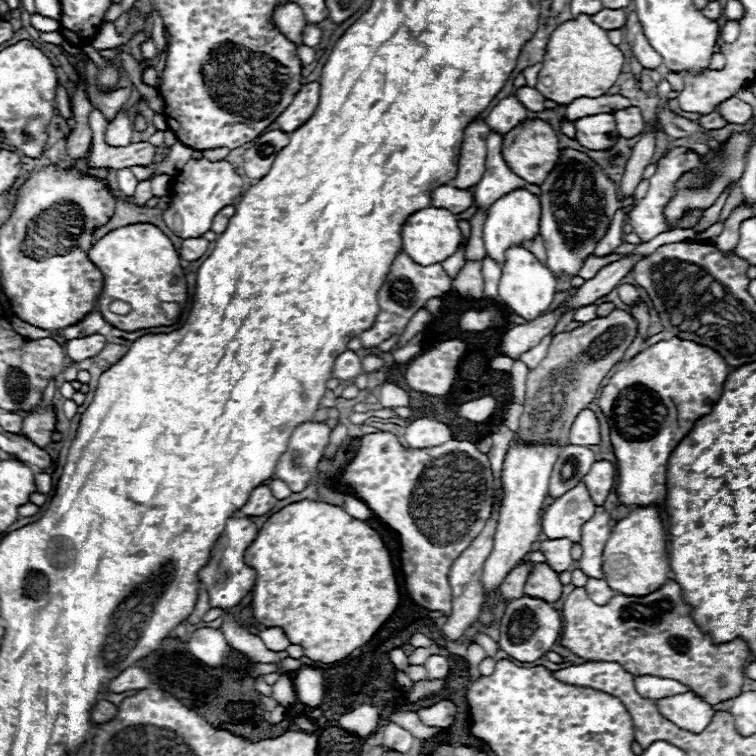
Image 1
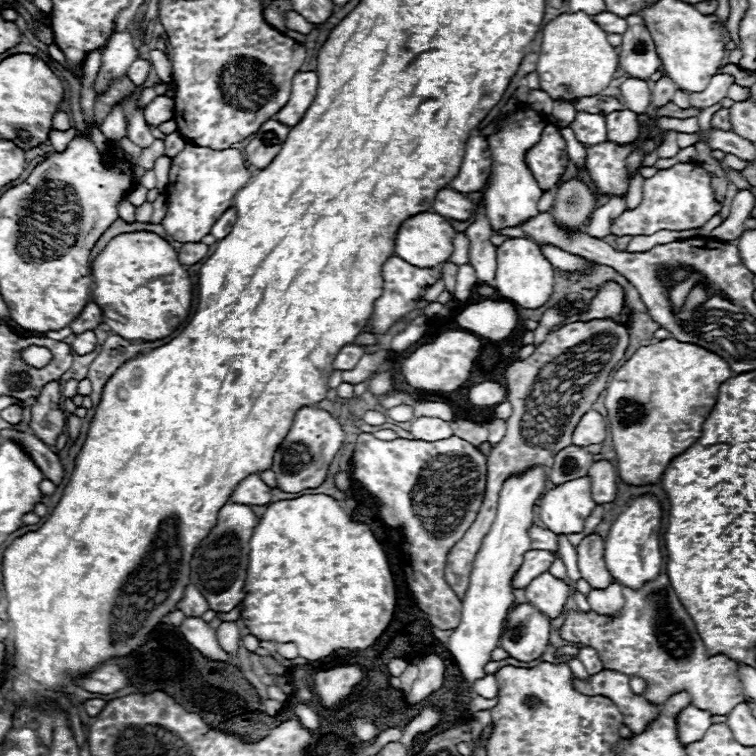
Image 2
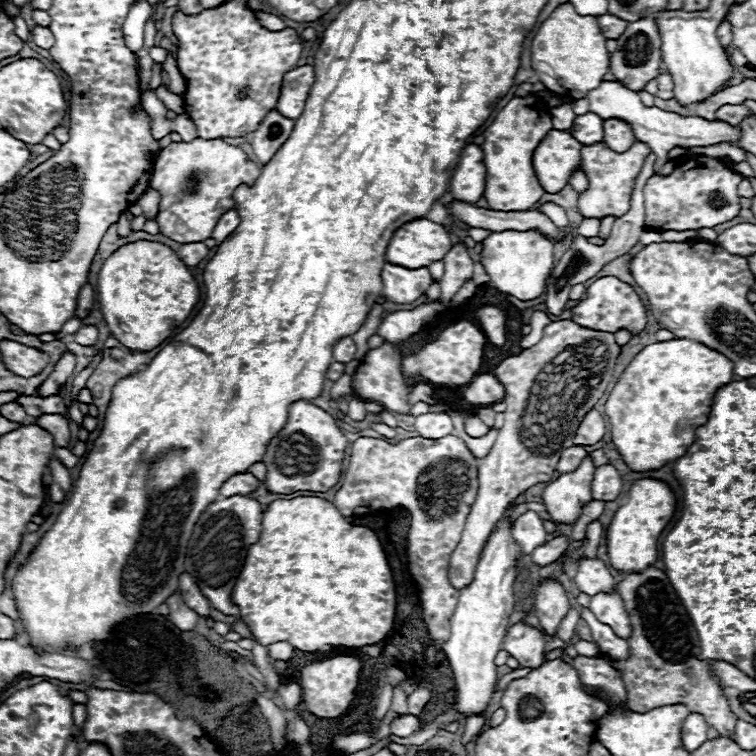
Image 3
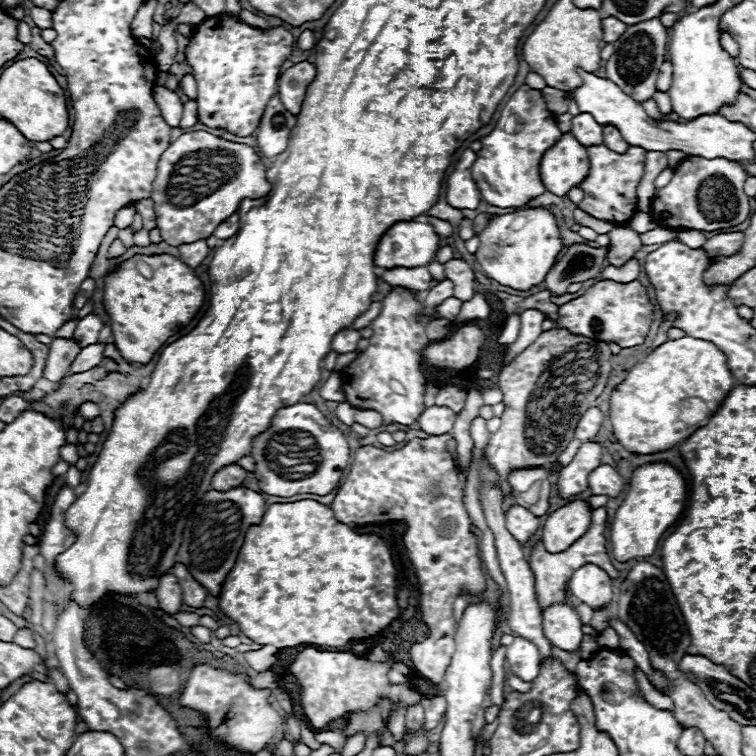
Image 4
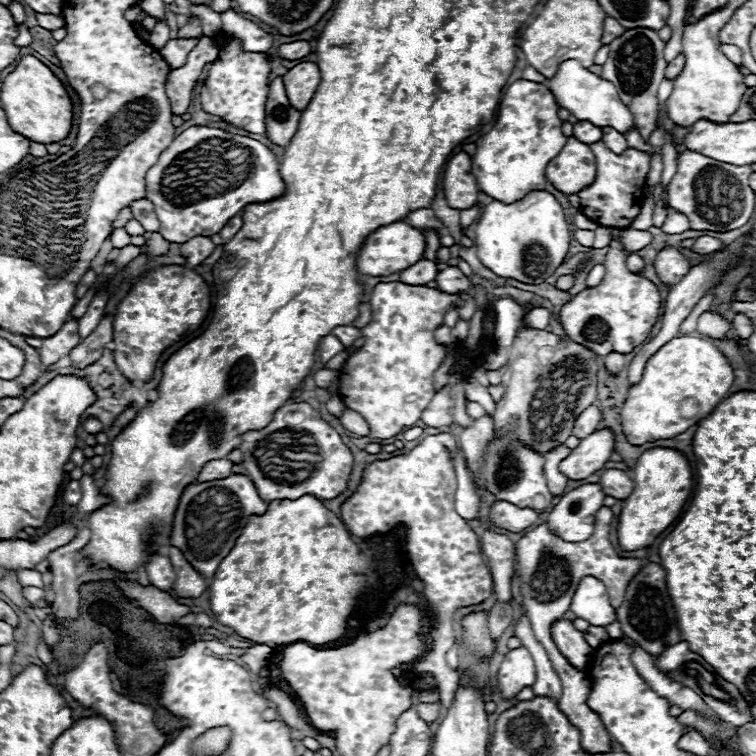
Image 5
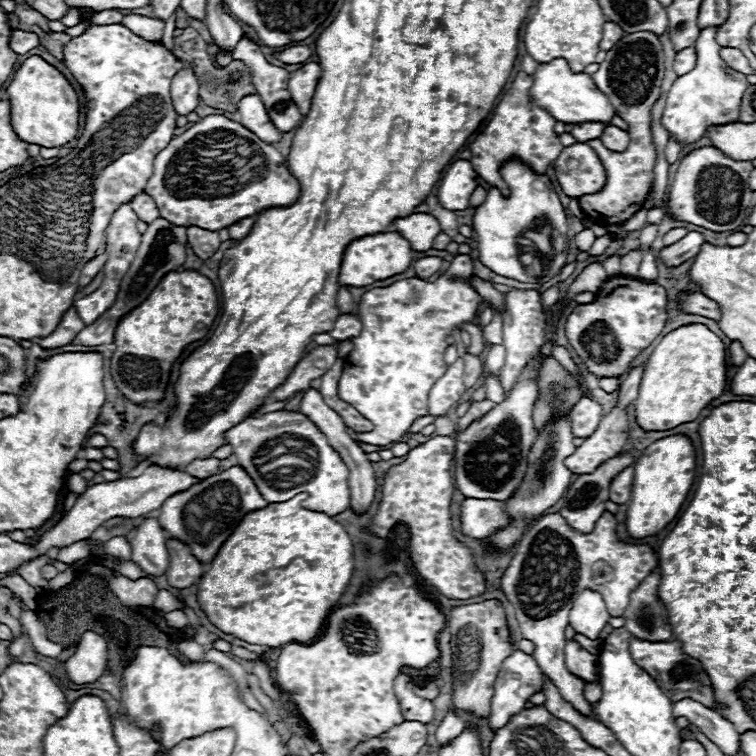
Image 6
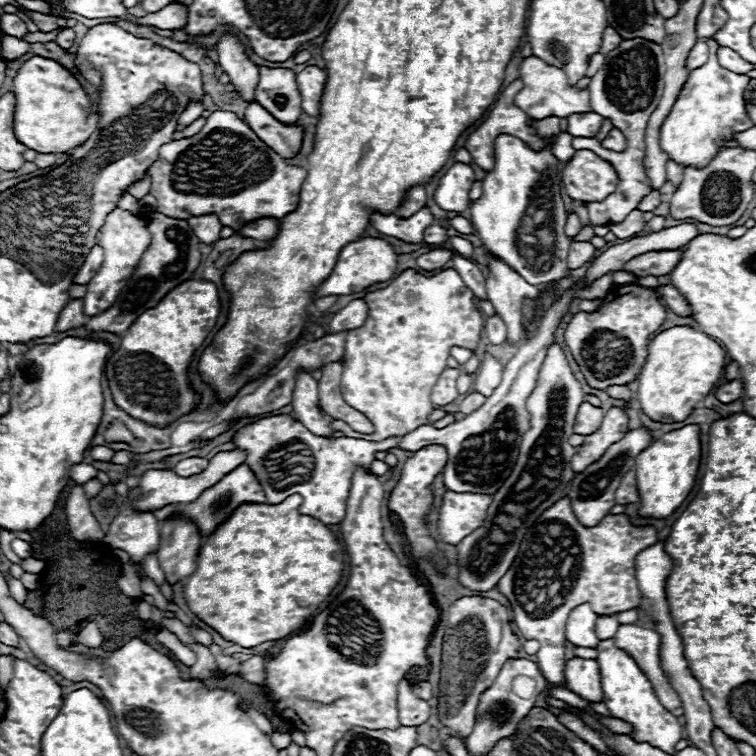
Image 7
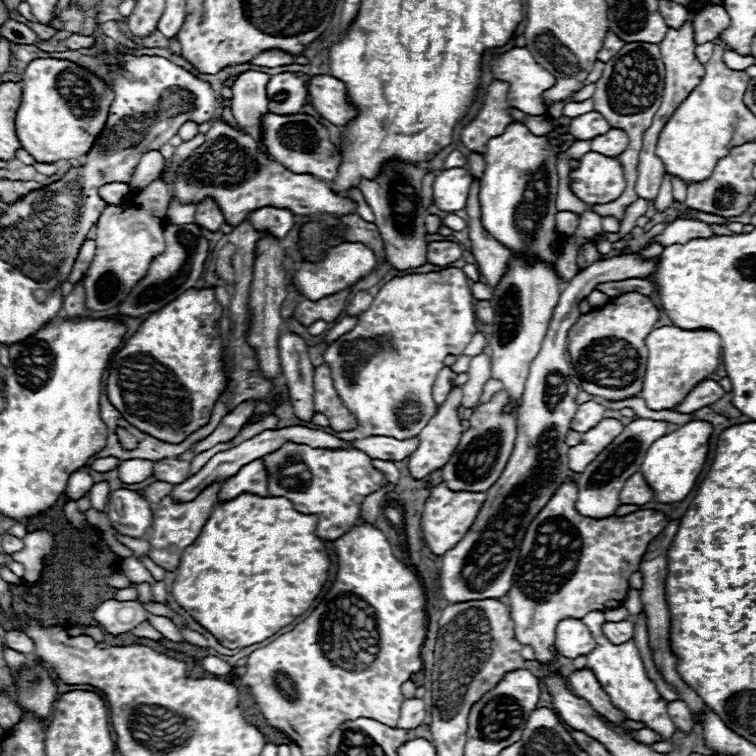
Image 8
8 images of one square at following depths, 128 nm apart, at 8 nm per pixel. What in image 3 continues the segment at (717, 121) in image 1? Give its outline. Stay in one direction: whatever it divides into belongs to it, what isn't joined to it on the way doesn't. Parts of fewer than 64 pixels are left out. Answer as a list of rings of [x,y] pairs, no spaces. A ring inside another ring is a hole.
[[[724,104],[724,106],[718,108],[716,118],[718,118],[718,120],[724,120],[724,122],[728,122],[728,124],[732,124],[732,126],[736,126],[736,124],[740,124],[746,116],[752,116],[752,114],[754,114],[754,112],[752,112],[748,106],[744,106],[744,104]]]

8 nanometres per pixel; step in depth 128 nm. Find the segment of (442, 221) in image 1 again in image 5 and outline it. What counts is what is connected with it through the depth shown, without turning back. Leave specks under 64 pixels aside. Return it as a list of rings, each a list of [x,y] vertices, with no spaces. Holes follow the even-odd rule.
[[[394,222],[374,230],[362,244],[356,260],[356,268],[362,276],[390,276],[416,264],[424,254],[424,236],[420,230],[406,222]]]

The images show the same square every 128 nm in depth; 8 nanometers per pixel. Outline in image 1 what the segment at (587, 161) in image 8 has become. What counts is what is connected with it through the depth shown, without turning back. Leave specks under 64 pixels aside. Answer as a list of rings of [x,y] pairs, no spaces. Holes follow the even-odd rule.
[[[526,120],[504,136],[502,156],[516,176],[524,178],[528,184],[540,186],[540,184],[544,184],[546,176],[554,170],[554,164],[558,164],[558,156],[560,156],[558,136],[550,124],[546,124],[542,120]]]

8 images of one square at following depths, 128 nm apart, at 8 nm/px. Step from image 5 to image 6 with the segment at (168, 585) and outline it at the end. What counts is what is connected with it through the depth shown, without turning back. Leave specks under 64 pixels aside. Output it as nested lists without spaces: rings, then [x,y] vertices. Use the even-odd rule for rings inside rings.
[[[142,518],[138,526],[126,534],[126,540],[132,546],[130,560],[138,564],[146,574],[164,574],[168,568],[166,538],[168,532],[158,524],[156,518]]]

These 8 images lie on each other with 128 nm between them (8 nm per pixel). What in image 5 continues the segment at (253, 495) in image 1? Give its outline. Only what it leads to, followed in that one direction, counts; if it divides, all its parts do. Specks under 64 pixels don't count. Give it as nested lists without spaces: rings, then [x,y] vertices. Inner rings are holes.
[[[222,458],[222,460],[210,460],[204,464],[202,472],[198,474],[198,482],[206,482],[206,480],[218,480],[218,478],[226,478],[232,474],[232,462]]]

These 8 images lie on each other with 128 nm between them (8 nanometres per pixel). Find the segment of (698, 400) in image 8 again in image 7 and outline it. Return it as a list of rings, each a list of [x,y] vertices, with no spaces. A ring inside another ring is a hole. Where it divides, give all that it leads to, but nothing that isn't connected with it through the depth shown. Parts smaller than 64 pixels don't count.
[[[732,380],[732,382],[728,382],[728,384],[722,384],[722,386],[714,392],[714,396],[716,396],[720,402],[724,402],[724,404],[738,400],[740,394],[742,394],[742,382],[740,382],[740,380]]]

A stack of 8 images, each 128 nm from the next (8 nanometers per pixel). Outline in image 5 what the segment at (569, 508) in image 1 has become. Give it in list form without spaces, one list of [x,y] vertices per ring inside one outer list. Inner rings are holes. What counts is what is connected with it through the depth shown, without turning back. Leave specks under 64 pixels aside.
[[[602,428],[582,438],[580,444],[562,460],[560,468],[570,480],[582,480],[604,468],[616,446],[616,436],[610,428]]]

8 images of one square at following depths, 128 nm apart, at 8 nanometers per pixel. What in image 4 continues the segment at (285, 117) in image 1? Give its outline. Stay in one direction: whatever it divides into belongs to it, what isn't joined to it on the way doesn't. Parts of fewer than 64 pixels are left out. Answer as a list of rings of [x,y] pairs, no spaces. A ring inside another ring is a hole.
[[[300,62],[288,68],[280,78],[278,78],[278,94],[288,112],[294,116],[300,112],[304,96],[312,80],[316,78],[316,66],[310,62]]]

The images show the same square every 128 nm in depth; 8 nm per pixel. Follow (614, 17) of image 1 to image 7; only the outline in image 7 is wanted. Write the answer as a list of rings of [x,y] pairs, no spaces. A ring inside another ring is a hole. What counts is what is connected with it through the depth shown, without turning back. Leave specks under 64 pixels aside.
[[[606,28],[604,38],[602,38],[602,48],[600,48],[600,52],[602,52],[602,54],[612,52],[614,48],[618,48],[618,44],[620,44],[620,42],[622,42],[622,38],[618,36],[618,32],[616,32],[614,28]]]

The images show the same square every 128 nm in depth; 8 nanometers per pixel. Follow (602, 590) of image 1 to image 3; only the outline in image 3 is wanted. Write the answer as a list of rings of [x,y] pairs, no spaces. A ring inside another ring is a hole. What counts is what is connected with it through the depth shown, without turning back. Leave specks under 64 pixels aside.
[[[616,590],[610,592],[610,594],[596,594],[590,600],[590,610],[594,612],[594,616],[600,622],[608,624],[618,638],[624,638],[624,640],[630,638],[632,626],[630,626],[630,620],[628,620],[628,612],[626,612],[624,602],[622,602],[622,598],[618,596]]]

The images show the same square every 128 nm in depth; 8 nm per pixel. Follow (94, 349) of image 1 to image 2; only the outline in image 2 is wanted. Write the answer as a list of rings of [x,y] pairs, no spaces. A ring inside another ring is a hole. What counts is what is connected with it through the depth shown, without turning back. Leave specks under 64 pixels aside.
[[[84,332],[80,336],[76,336],[76,340],[72,342],[72,350],[76,350],[78,354],[88,354],[96,348],[96,334],[94,332]]]

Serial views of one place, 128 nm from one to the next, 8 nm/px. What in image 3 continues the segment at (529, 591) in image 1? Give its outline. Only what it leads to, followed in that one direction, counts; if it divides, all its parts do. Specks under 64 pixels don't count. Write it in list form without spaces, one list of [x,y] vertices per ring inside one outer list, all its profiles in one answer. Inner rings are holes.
[[[550,578],[540,580],[536,594],[536,616],[546,636],[554,636],[558,632],[560,622],[564,620],[568,610],[570,610],[570,600],[564,588]]]

